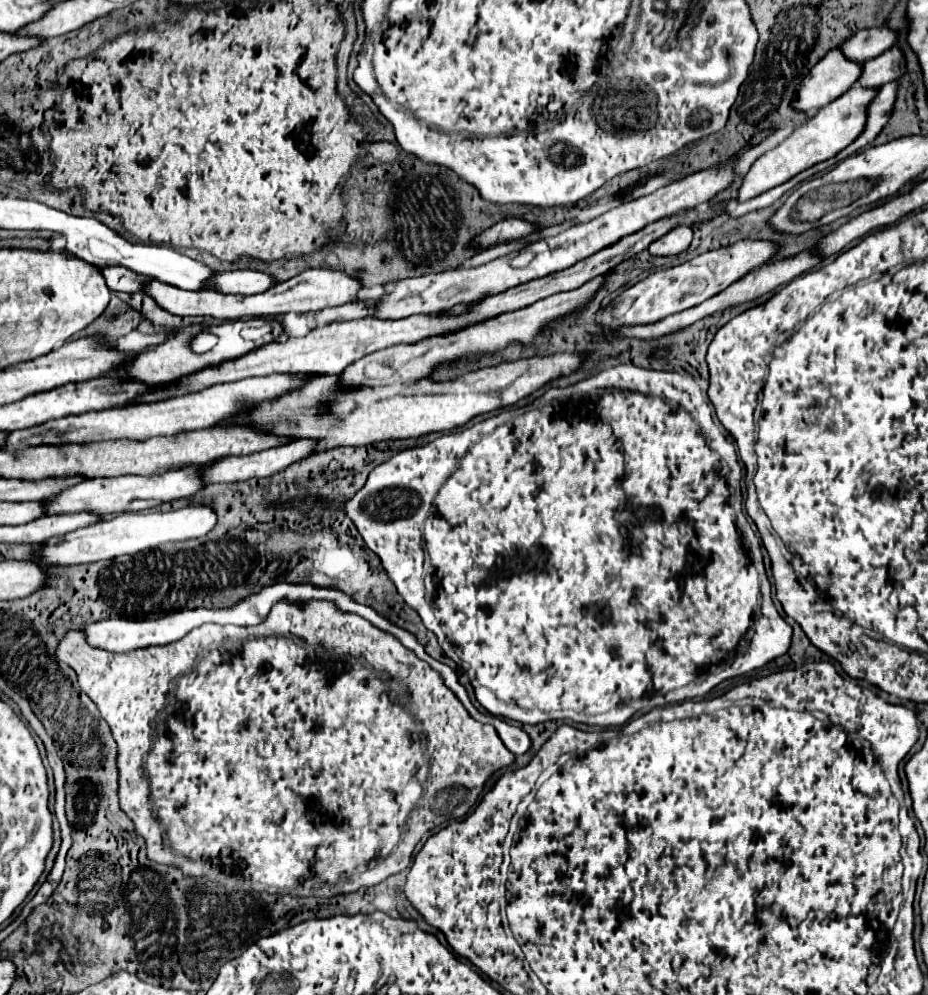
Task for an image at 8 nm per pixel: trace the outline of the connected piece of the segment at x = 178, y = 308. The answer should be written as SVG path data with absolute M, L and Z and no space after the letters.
M308 269L284 283L274 285L272 289L242 297L242 295L222 295L216 291L184 291L176 289L174 285L164 285L162 281L152 279L148 283L148 295L166 311L172 315L210 315L216 319L242 319L242 317L270 317L270 315L282 315L282 313L308 313L308 311L320 311L326 307L336 307L354 301L356 293L360 289L360 283L352 279L350 275L342 271L332 269Z

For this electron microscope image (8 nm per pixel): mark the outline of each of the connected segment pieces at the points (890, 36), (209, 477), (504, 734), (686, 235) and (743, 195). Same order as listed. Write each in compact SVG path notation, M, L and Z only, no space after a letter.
M872 27L862 29L848 41L844 41L840 47L848 59L854 61L870 61L884 53L886 49L894 47L898 41L898 33L890 27Z
M298 439L290 445L266 449L252 455L240 455L240 457L222 457L218 459L204 475L204 483L236 483L236 481L248 481L254 477L270 477L278 471L284 471L286 465L292 465L312 453L316 453L316 447L320 441L308 441Z
M468 705L466 711L468 711L476 721L480 721L480 723L490 723L490 725L496 729L496 733L500 735L502 743L504 743L514 755L522 755L522 753L526 753L526 751L530 749L532 739L530 739L530 735L528 735L522 727L510 725L510 723L502 721L500 717L494 717L494 715L488 715L488 713L480 713L474 705Z
M678 225L676 229L672 229L672 233L660 237L658 241L654 241L648 251L650 255L658 255L658 257L668 257L668 255L678 255L682 251L686 251L692 243L694 231L686 225Z
M854 85L848 89L842 97L832 101L830 105L822 107L806 125L794 129L782 143L778 143L774 149L766 151L744 175L742 187L738 191L738 201L748 201L788 179L802 173L804 169L826 161L834 155L838 155L844 147L848 147L862 131L864 131L864 109L868 107L868 101L876 97L878 89L860 89L860 85Z

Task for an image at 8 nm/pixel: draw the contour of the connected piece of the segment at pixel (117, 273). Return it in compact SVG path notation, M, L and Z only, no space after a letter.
M100 267L104 279L112 291L126 291L126 293L144 293L144 283L148 281L146 275L138 275L124 267Z

